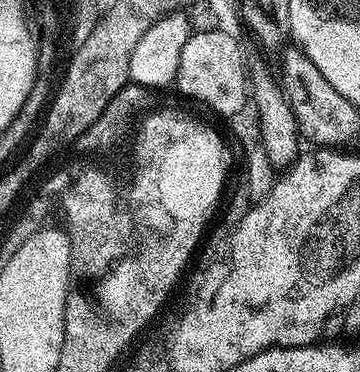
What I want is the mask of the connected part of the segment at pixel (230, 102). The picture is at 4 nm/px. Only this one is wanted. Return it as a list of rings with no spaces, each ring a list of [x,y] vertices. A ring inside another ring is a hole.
[[[223,27],[211,31],[192,32],[181,49],[180,66],[177,67],[174,88],[179,88],[187,97],[208,105],[223,119],[236,115],[249,105],[249,79],[247,83],[247,63],[243,59],[243,49],[239,41]]]

